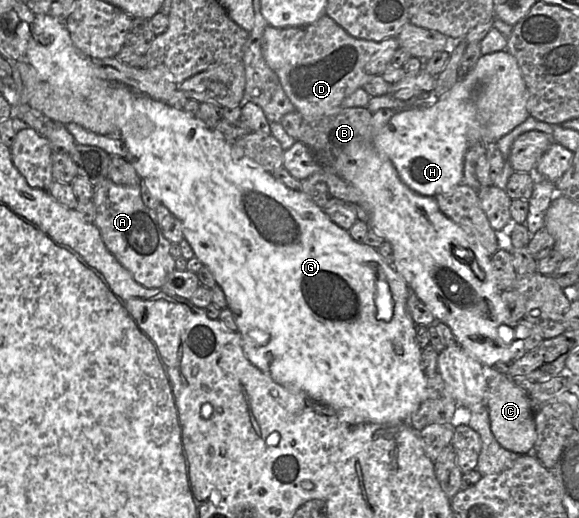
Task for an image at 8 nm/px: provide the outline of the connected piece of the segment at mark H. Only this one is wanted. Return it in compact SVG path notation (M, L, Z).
M507 51L482 55L468 74L461 78L439 101L428 108L404 108L372 138L374 149L387 157L401 181L412 191L434 197L452 192L462 183L466 151L476 142L495 143L523 123L529 116L528 90L516 59Z

